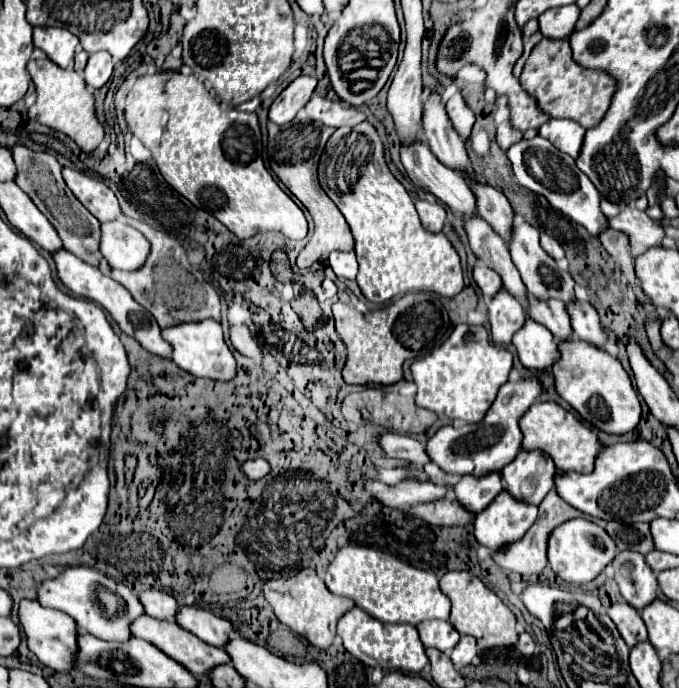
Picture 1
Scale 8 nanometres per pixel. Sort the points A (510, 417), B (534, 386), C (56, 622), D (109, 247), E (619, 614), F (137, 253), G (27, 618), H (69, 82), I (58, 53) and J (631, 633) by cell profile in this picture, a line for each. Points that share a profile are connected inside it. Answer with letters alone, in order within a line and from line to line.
A B
C G
D F
E J
H
I

